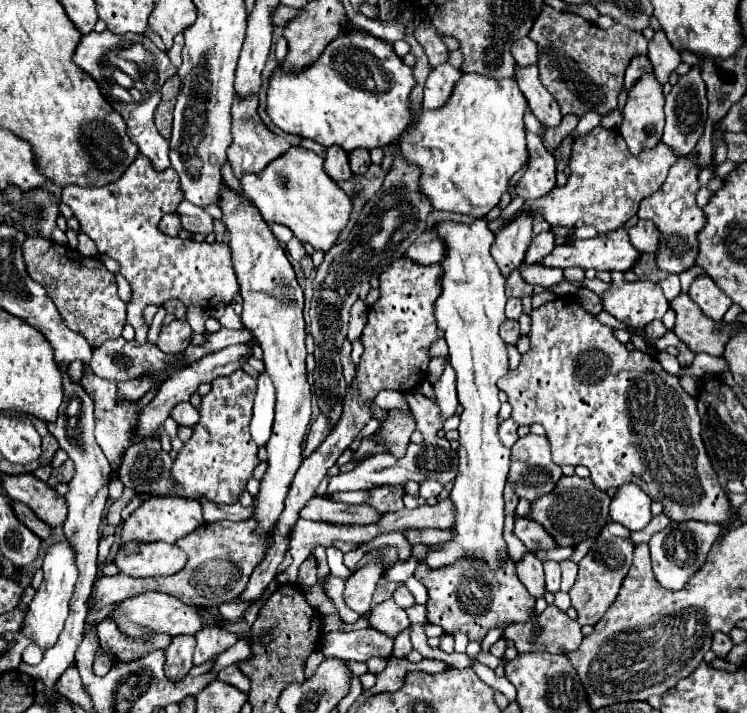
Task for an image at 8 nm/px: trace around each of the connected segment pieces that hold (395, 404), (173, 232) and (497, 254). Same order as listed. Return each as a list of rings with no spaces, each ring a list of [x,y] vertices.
[[[385,389],[385,391],[379,391],[377,397],[375,397],[375,403],[385,409],[385,411],[391,411],[391,409],[403,409],[407,411],[407,401],[403,401],[403,393],[401,391],[391,391],[391,389]]]
[[[177,213],[163,215],[163,221],[159,221],[159,231],[165,235],[171,235],[171,237],[177,237],[177,233],[181,231],[181,221],[179,221]]]
[[[517,217],[511,225],[505,225],[491,245],[491,257],[495,259],[503,277],[509,277],[525,259],[527,245],[531,243],[531,217]]]

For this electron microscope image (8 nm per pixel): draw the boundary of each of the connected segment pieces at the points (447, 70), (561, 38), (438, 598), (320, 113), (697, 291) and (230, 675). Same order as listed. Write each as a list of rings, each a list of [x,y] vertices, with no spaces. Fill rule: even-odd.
[[[447,65],[435,67],[425,83],[425,99],[423,99],[423,109],[439,109],[447,103],[447,99],[453,93],[455,83],[459,81],[461,71]]]
[[[543,7],[529,37],[539,47],[539,79],[545,89],[555,97],[563,115],[583,117],[589,111],[601,117],[617,107],[617,97],[623,89],[623,75],[633,57],[647,53],[647,39],[641,33],[631,33],[623,25],[599,29],[591,21]]]
[[[459,559],[441,569],[429,569],[423,561],[415,571],[415,579],[427,587],[427,623],[441,625],[445,633],[467,633],[469,639],[483,639],[489,629],[499,625],[523,623],[533,619],[535,597],[517,579],[515,563],[505,559],[501,567],[493,569],[483,559]]]
[[[347,33],[347,37],[337,37],[323,53],[331,53],[331,59],[319,59],[299,73],[283,73],[279,67],[273,71],[267,89],[267,115],[271,121],[285,133],[313,139],[325,149],[337,145],[347,153],[359,147],[371,151],[395,143],[411,125],[409,95],[415,87],[413,69],[401,61],[389,43],[369,33]]]
[[[701,275],[693,281],[693,285],[689,289],[689,297],[713,321],[721,321],[725,311],[731,305],[731,299],[713,283],[713,279],[709,275]]]
[[[229,665],[229,667],[225,667],[223,671],[219,671],[217,679],[225,681],[225,683],[229,683],[229,685],[233,685],[233,687],[237,687],[237,689],[243,691],[243,693],[249,691],[249,681],[247,681],[247,677],[241,673],[241,669],[239,669],[237,665]]]

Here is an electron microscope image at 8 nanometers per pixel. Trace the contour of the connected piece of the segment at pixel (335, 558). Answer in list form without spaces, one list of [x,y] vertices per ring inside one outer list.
[[[328,547],[326,548],[326,556],[330,574],[347,581],[351,574],[343,563],[344,554],[335,547]]]

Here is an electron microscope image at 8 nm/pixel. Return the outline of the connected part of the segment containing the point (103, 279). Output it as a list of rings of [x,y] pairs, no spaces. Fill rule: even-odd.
[[[27,237],[21,251],[29,277],[45,287],[69,329],[81,333],[91,347],[121,337],[125,325],[125,303],[117,295],[115,275],[107,271],[99,259],[83,257],[69,245],[59,245],[43,237]]]

